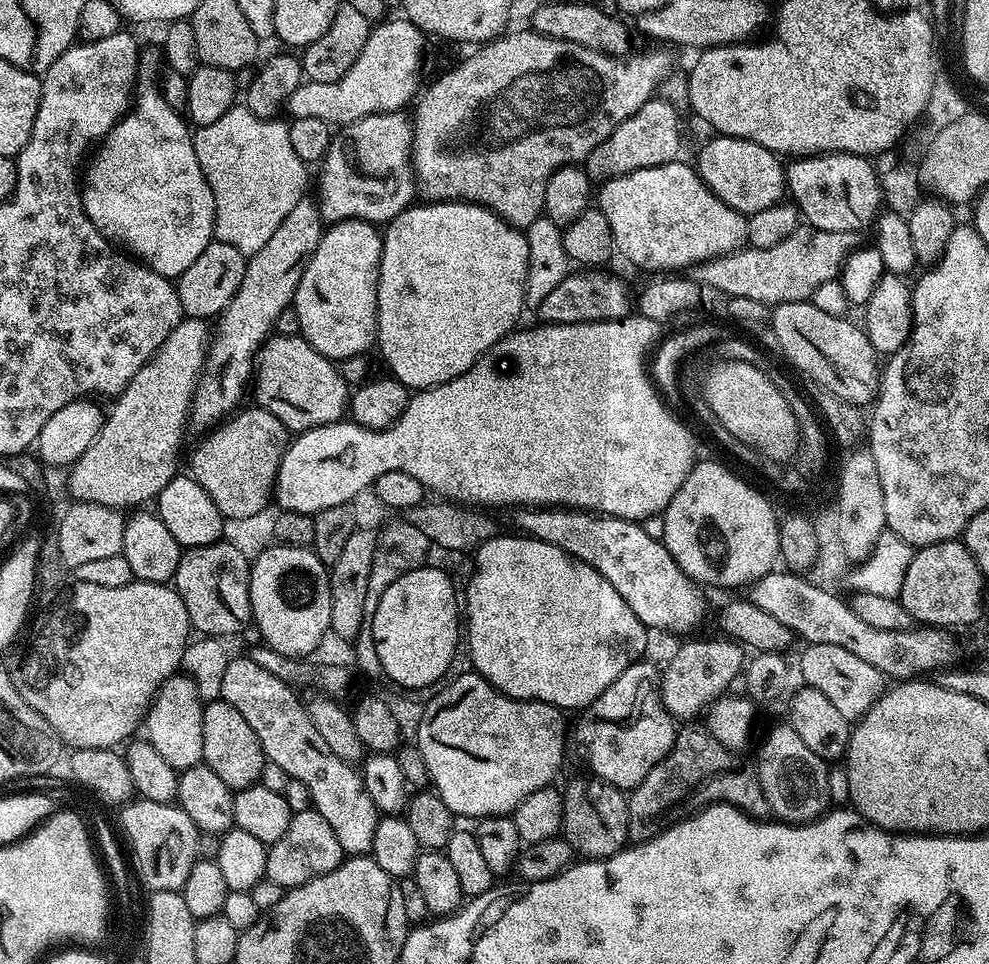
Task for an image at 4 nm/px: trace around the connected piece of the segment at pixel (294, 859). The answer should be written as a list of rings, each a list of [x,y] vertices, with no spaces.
[[[308,807],[304,812],[293,815],[286,834],[282,834],[282,838],[268,848],[264,874],[287,890],[302,886],[322,874],[330,874],[330,870],[337,868],[345,859],[346,854],[338,837],[334,835],[334,830],[330,830],[330,822],[326,822],[326,818],[322,818],[315,808]]]

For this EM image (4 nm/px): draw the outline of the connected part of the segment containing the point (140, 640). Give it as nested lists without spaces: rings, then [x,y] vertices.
[[[136,580],[126,586],[94,586],[91,582],[76,582],[76,604],[72,604],[72,620],[80,620],[86,598],[88,630],[80,646],[74,650],[74,664],[78,668],[66,668],[66,680],[54,682],[50,688],[30,692],[24,699],[31,708],[38,710],[50,726],[60,735],[65,745],[78,748],[111,748],[123,745],[128,735],[148,714],[148,708],[158,691],[171,676],[181,671],[184,662],[184,647],[190,642],[190,625],[186,606],[168,584],[151,584]]]

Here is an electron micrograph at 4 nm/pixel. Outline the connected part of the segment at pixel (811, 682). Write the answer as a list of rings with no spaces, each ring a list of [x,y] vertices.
[[[808,644],[805,649],[798,656],[805,685],[826,694],[826,698],[830,698],[830,702],[834,702],[836,709],[842,713],[842,718],[850,722],[859,720],[885,691],[885,677],[877,668],[870,666],[870,662],[862,662],[858,654],[850,654],[850,650],[842,650],[842,646],[829,644]]]

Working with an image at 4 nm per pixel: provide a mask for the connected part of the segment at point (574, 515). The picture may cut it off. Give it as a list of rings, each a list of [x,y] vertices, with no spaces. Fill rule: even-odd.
[[[528,506],[516,516],[523,533],[558,546],[575,560],[589,564],[622,598],[645,628],[660,632],[692,632],[708,616],[705,589],[691,580],[670,554],[663,539],[651,536],[643,523],[574,508]]]

